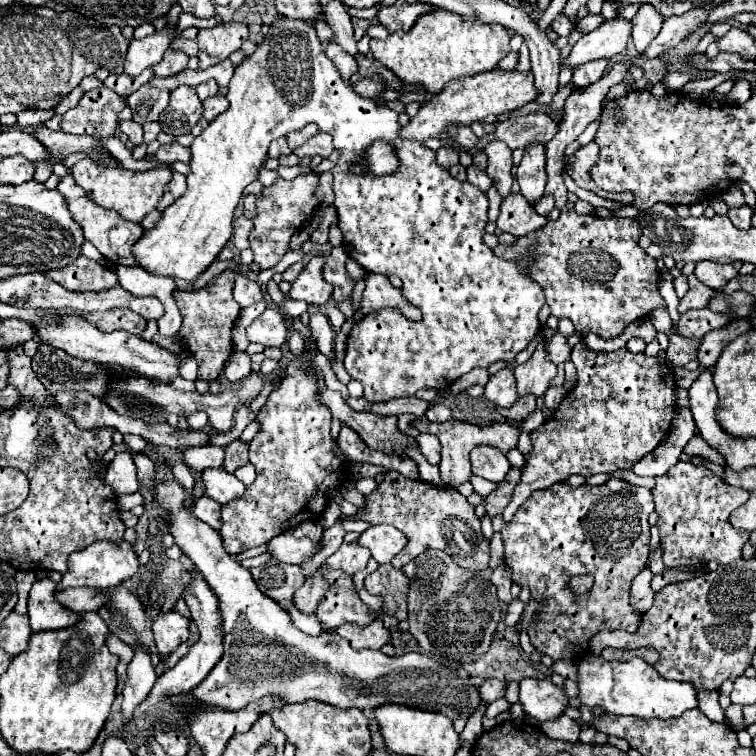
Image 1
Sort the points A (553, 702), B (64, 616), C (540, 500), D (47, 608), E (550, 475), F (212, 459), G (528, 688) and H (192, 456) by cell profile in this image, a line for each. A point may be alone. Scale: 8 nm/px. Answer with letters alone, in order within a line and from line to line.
A G
B D
C
E
F H

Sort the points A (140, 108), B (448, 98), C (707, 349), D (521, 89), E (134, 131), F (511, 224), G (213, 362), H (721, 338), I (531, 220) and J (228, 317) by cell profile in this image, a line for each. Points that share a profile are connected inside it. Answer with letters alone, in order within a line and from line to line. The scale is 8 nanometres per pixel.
A
B D
C H
E
F I
G J

